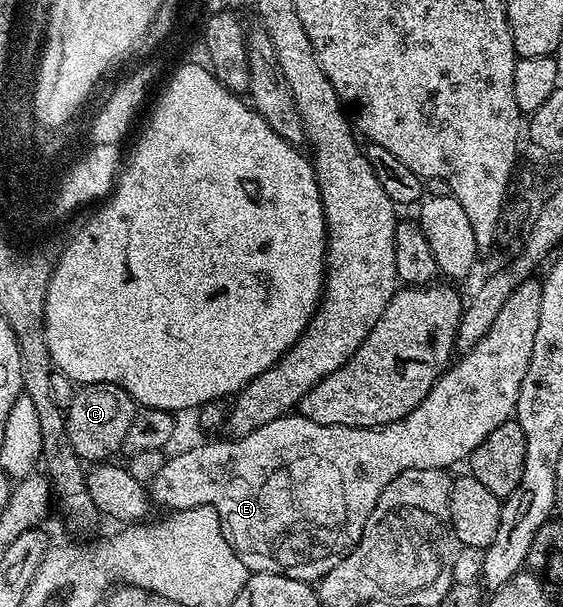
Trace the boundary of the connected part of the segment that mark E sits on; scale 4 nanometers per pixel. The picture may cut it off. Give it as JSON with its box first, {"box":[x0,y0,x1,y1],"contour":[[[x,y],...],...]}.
{"box":[150,280,542,582],"contour":[[[542,280],[522,281],[509,299],[505,299],[505,307],[493,319],[493,327],[460,356],[463,357],[460,361],[458,358],[440,375],[429,396],[400,421],[378,429],[362,429],[322,425],[298,415],[279,417],[244,437],[211,441],[208,445],[195,445],[176,457],[168,456],[161,471],[150,481],[152,502],[156,506],[164,505],[167,511],[215,509],[219,528],[229,547],[233,547],[235,557],[241,559],[244,570],[318,582],[353,552],[381,491],[389,487],[394,477],[410,469],[450,470],[458,461],[466,462],[472,451],[481,447],[489,431],[514,418],[517,395],[525,371],[529,371],[533,339],[537,339],[537,327],[541,323],[542,294]]]}

